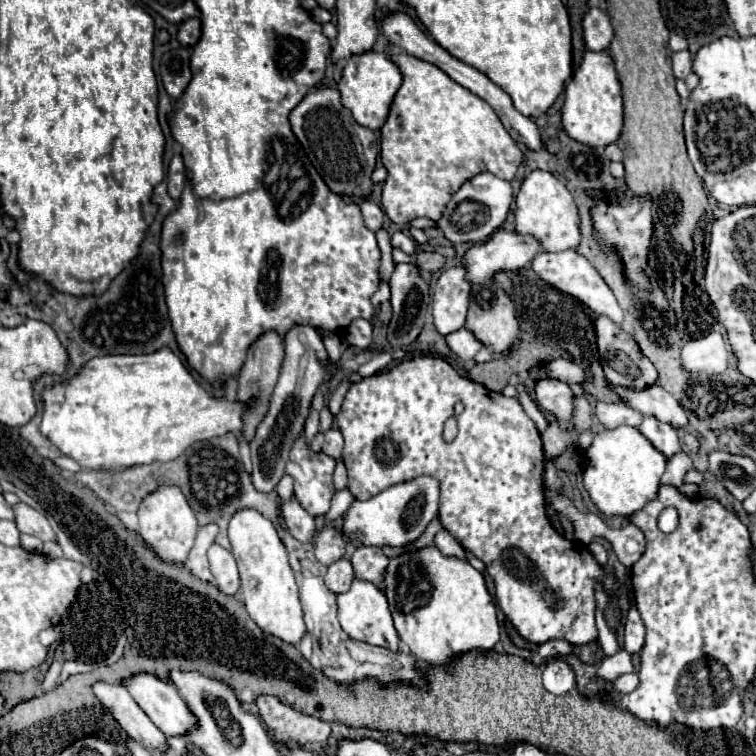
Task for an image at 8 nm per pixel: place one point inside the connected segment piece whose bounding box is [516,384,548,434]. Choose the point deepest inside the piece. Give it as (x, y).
(530, 407)

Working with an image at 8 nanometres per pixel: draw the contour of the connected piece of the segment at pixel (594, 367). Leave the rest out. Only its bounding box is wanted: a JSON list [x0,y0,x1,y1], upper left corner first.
[469,267,619,403]

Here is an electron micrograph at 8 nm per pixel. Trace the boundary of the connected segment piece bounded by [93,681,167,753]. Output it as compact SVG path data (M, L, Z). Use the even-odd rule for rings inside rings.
M95 683L93 687L95 697L101 701L105 709L113 715L113 719L123 727L123 731L145 745L149 751L163 753L167 749L165 735L151 723L151 719L143 713L143 709L133 701L129 691L123 685L111 683Z

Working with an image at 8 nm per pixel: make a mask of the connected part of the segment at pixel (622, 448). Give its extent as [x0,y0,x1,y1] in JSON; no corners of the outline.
[583,425,665,515]

